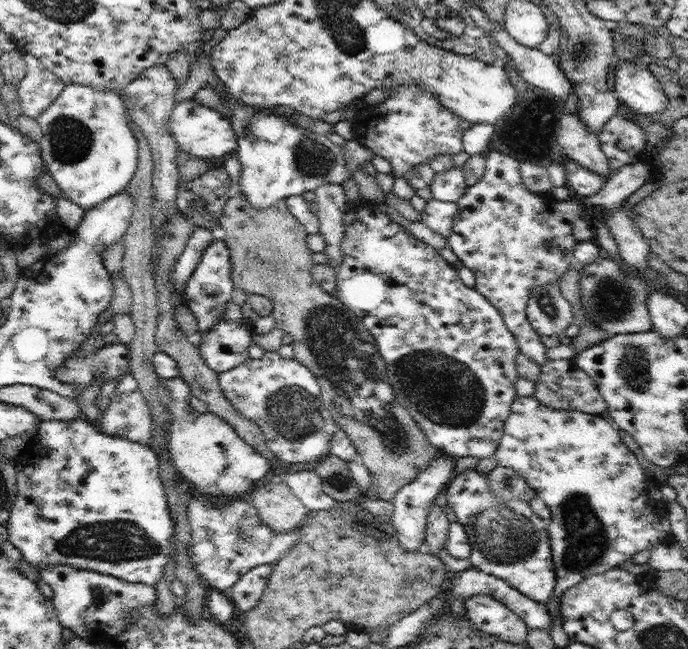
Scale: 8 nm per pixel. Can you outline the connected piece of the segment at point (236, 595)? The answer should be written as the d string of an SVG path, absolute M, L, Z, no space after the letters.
M262 563L250 569L250 572L242 575L238 582L232 586L230 593L231 600L244 613L250 611L260 603L260 597L266 590L270 573L273 571L273 564Z

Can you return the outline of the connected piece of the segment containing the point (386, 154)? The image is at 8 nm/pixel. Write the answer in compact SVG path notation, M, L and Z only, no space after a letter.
M400 86L390 88L388 98L377 102L370 99L367 108L358 112L354 118L357 132L354 139L374 151L375 155L388 159L392 165L395 182L392 192L402 200L410 200L416 194L416 189L408 184L404 173L418 163L430 163L430 159L438 154L458 154L463 151L464 130L460 126L460 116L440 104L430 90L422 86Z

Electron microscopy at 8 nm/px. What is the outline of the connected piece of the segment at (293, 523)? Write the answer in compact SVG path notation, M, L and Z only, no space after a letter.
M282 478L263 481L255 487L249 498L260 520L274 532L296 530L310 512Z

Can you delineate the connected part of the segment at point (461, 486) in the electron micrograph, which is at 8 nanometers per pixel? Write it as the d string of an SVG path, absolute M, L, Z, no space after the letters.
M476 466L453 476L444 492L448 499L447 506L454 511L457 521L465 526L472 548L469 556L472 567L502 578L530 599L547 604L557 581L551 538L548 524L531 510L529 502L518 498L503 500L494 495L488 485L488 473L478 472Z

